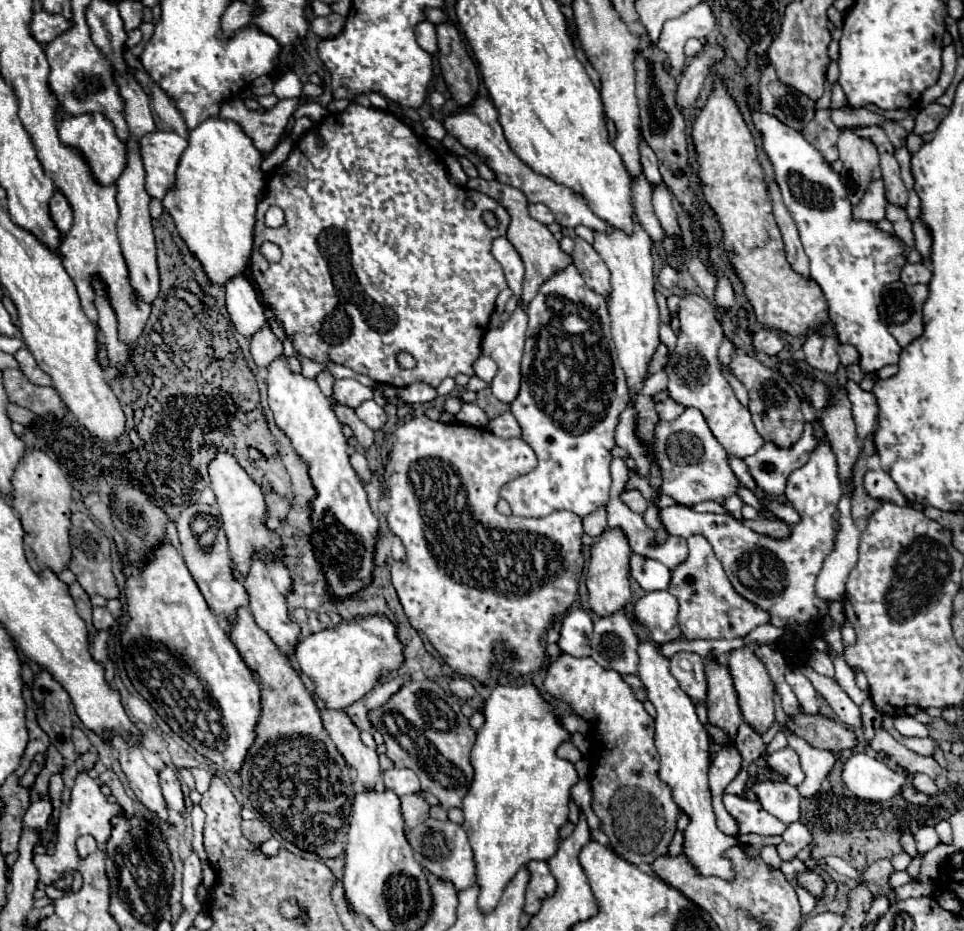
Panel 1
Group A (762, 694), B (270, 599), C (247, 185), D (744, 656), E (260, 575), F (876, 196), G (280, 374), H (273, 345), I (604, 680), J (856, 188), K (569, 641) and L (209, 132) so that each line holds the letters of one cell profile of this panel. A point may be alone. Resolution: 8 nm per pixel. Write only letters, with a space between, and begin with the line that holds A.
A D
B E
C L
F
G
H
I
J
K

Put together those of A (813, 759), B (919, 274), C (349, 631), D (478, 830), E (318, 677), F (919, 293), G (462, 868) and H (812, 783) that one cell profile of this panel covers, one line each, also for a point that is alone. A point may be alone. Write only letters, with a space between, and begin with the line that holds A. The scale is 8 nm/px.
A H
B
C E
D
F
G

